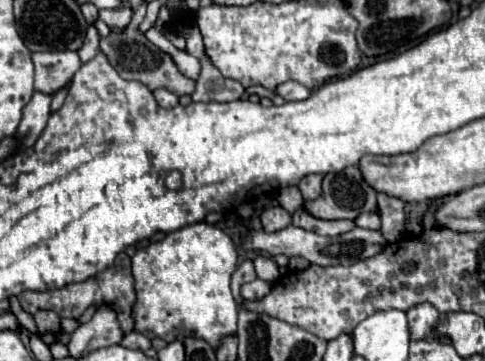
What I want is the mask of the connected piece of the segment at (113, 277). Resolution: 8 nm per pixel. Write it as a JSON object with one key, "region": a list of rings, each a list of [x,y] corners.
{"region":[[[119,253],[113,261],[111,267],[107,267],[103,273],[87,279],[87,281],[81,281],[81,283],[71,283],[71,285],[65,285],[61,289],[53,289],[53,291],[47,291],[47,293],[41,293],[41,291],[25,291],[21,293],[17,299],[23,307],[23,311],[27,313],[37,313],[39,309],[53,309],[59,317],[73,317],[73,319],[79,319],[83,315],[83,311],[95,303],[95,305],[101,305],[101,303],[111,303],[115,305],[115,311],[117,311],[117,317],[121,321],[121,329],[123,333],[131,333],[133,327],[135,327],[135,321],[133,321],[133,305],[137,301],[137,295],[135,295],[135,281],[133,281],[133,275],[131,275],[131,259],[127,257],[127,253]]]}

